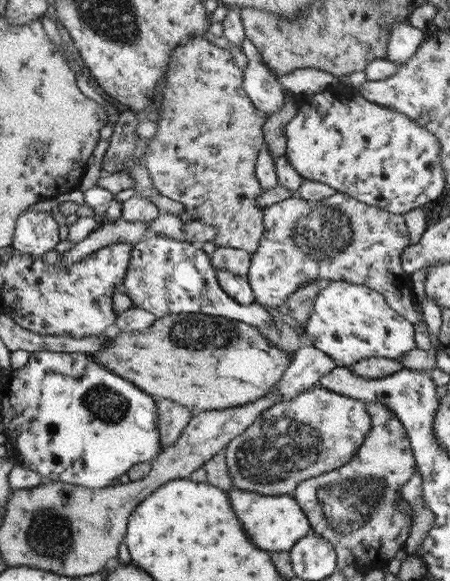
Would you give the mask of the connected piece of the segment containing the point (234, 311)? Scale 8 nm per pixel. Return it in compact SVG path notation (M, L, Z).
M165 236L143 237L132 245L121 285L130 299L129 307L142 308L156 319L170 314L201 313L241 321L264 333L272 317L259 304L240 304L220 289L207 254L198 245Z

